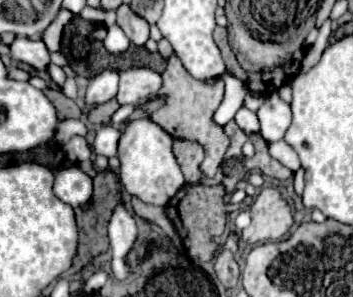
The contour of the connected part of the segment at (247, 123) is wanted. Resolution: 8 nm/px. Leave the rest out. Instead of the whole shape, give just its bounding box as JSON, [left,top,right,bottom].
[235,106,260,134]

